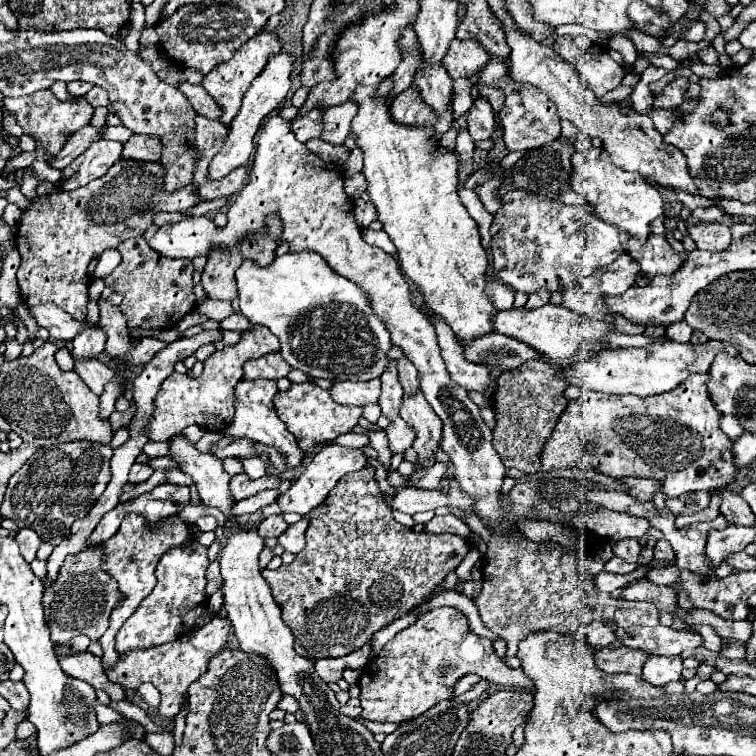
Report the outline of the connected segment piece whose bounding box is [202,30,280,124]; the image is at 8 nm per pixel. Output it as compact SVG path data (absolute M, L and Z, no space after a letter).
M260 30L256 36L252 36L250 40L246 40L232 56L232 60L222 62L218 66L214 66L214 70L210 70L204 80L202 86L206 88L206 92L210 92L210 96L214 96L214 100L218 100L220 108L222 108L222 120L224 124L228 124L240 108L242 96L246 94L246 88L250 88L254 76L258 76L258 72L266 66L266 56L270 56L270 52L276 52L276 48L280 48L280 36L274 30Z

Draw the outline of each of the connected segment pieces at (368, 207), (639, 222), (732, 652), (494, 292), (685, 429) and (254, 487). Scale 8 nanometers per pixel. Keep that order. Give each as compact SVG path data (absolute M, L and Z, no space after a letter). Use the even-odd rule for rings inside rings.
M358 200L358 202L354 204L354 218L356 218L356 222L360 224L360 228L368 228L368 224L378 218L376 206L374 206L372 202Z
M602 146L590 148L586 152L574 152L572 164L574 164L574 176L570 178L572 190L582 194L584 200L592 204L596 216L602 222L620 228L630 238L646 242L652 232L650 222L656 216L664 214L664 204L662 204L658 190L650 182L642 180L642 176L634 176L614 166L610 160L610 154Z
M730 644L730 646L726 646L724 650L722 650L722 656L726 656L726 658L746 658L746 648L744 648L744 644Z
M488 278L486 294L492 298L498 310L512 310L514 308L514 292L495 278Z
M694 374L686 378L678 388L662 392L658 396L614 396L604 392L584 392L580 398L570 400L562 412L546 448L542 452L542 470L550 472L554 468L588 468L602 462L602 472L616 478L652 478L662 484L662 492L668 498L676 498L684 492L696 490L718 490L730 484L736 476L734 468L734 450L730 440L718 428L718 412L708 400L706 392L706 374ZM594 442L598 446L596 456L586 452L586 444Z
M240 473L231 478L229 488L235 501L238 502L262 490L278 488L280 483L280 479L267 475L252 480L246 473Z

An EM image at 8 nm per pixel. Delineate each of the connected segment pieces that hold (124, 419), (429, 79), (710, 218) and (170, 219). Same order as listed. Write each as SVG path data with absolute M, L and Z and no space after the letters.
M132 402L132 406L130 406L130 410L127 410L126 412L121 413L115 410L109 418L112 425L112 429L116 431L126 426L132 419L133 415L134 415L134 402Z
M442 64L438 68L428 68L426 72L420 72L422 66L418 66L418 86L422 88L422 100L438 114L452 110L452 78L444 70Z
M714 206L692 210L692 222L716 222L722 216L724 216L724 210L722 208L714 208Z
M158 212L158 214L154 216L154 224L158 224L158 226L162 226L162 224L174 224L174 222L180 222L180 220L186 218L186 216L190 216L190 214L186 214L186 212L178 212L178 214Z

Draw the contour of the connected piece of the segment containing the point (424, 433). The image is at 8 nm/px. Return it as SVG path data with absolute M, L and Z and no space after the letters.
M410 396L410 400L404 398L400 416L416 432L412 448L418 452L416 466L424 468L422 462L434 462L436 452L440 450L442 420L438 420L436 412L430 408L424 396Z

